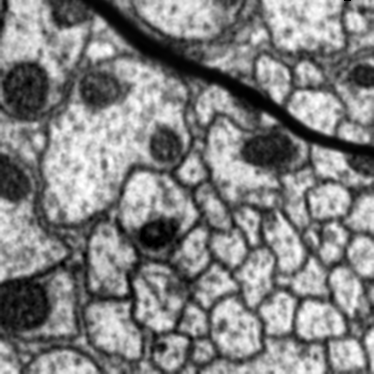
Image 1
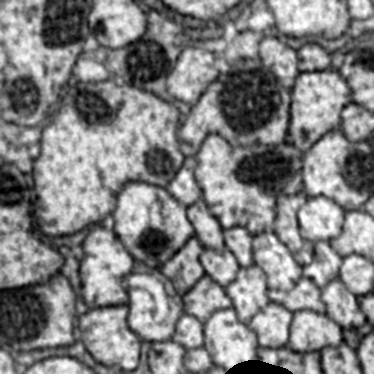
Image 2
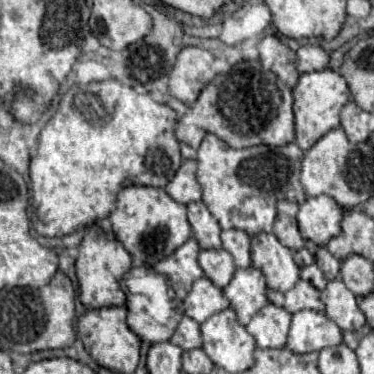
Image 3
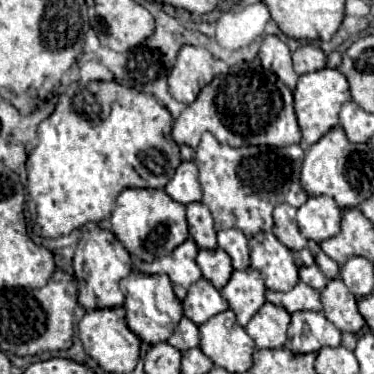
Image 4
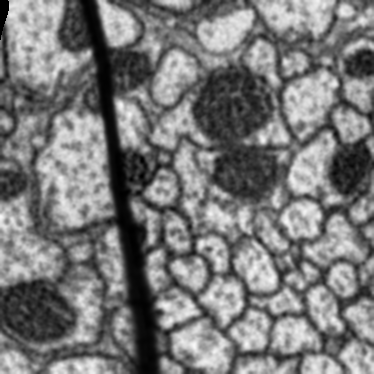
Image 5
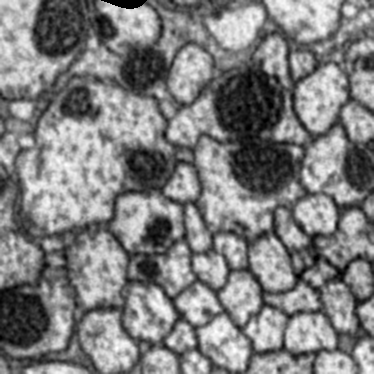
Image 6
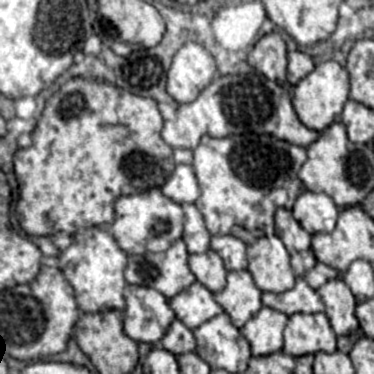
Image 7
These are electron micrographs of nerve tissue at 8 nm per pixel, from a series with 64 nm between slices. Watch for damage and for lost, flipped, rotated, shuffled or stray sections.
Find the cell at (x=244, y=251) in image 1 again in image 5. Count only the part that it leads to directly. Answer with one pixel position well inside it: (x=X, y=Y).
(x=192, y=271)

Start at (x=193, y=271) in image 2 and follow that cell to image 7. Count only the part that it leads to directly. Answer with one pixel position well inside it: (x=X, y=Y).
(x=169, y=272)

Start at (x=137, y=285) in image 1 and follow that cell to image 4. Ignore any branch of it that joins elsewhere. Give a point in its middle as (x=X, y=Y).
(x=146, y=329)

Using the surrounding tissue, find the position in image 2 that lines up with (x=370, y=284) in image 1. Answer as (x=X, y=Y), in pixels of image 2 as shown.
(x=365, y=298)

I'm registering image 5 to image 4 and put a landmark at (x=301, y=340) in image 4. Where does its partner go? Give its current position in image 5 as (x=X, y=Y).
(x=285, y=343)

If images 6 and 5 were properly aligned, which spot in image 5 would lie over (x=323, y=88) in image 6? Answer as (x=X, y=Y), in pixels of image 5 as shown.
(x=314, y=90)

